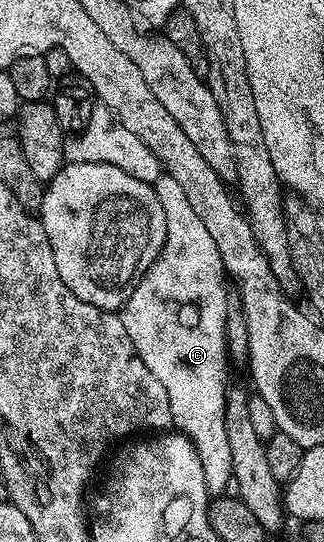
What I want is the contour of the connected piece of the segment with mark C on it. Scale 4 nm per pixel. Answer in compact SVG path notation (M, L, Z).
M169 176L158 178L152 184L156 196L160 200L160 208L164 208L166 221L166 239L158 258L146 270L146 274L136 284L132 296L122 305L120 317L126 334L132 340L140 360L164 384L168 392L168 404L172 404L174 426L189 438L196 448L196 456L200 456L200 468L204 468L204 484L206 492L211 496L222 496L232 486L232 452L228 448L228 432L224 426L224 410L226 408L226 299L222 294L222 278L224 267L217 261L218 253L212 236L208 236L208 228L200 221L200 216L192 212L192 204L188 204L188 196L184 196L184 188L176 184Z

